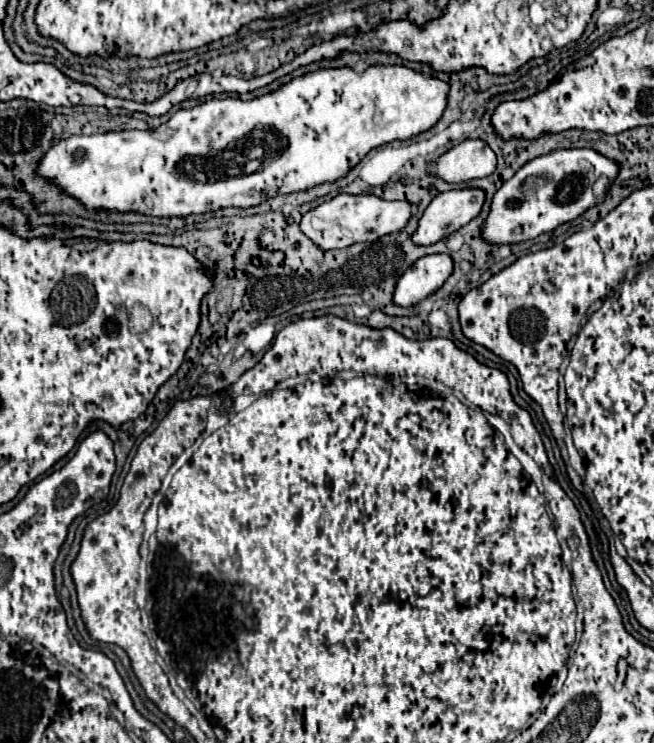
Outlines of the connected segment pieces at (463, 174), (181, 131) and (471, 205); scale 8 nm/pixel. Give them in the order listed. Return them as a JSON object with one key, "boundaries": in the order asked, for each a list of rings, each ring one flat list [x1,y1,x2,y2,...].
{"boundaries":[[[465,140,437,158,437,176,447,182,485,178,495,170,495,154,483,140]],[[371,66,363,74,357,74,353,68,329,68,329,70,317,70,305,76,299,76,287,84,283,84,277,92,259,96,255,100,235,100,235,98,221,98,221,100,209,100,205,104,199,104,195,108,179,110,171,116,169,122,161,124,155,130,123,130,123,132,105,132,105,134,93,134,93,136,69,136,55,146,51,146,43,156,41,162,37,162,37,174,45,178,49,184,61,188,67,196,77,198,87,210,93,212,137,212,145,216,157,216,157,218,185,218,189,214,205,214,215,212,219,208,251,208,259,206,261,202,267,202,273,196,279,194,291,194,299,190,309,190,313,186,335,182,339,178,345,178,351,168,355,168,369,150,379,148,383,144,389,144,393,140,409,140,413,136,419,136,421,132,431,130,437,120,441,118,445,106,447,106,449,86,433,76,423,76,419,72,413,72,405,66]],[[463,188,437,194,427,206,419,228,413,234,415,244,435,244,437,240,457,232,461,226,469,224,483,210,485,190,481,188]]]}

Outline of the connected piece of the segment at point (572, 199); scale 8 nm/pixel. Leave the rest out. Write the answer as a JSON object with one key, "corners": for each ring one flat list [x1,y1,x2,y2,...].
{"corners":[[591,148,555,150,539,156,521,166,519,172,497,190,491,204,491,214,483,224,483,236,489,244,511,244,551,232,559,224,571,222,585,210,597,206,601,198,595,194,595,182,601,176,613,182,617,174,617,162]]}

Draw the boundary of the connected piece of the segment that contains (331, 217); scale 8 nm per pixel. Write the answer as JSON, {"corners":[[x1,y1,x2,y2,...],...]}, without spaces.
{"corners":[[339,194,329,202,319,204,317,208,309,210,301,220,301,230,307,238,311,238,321,250,331,248,345,248,355,242,373,242,379,236,403,230,411,220,411,202,405,200,383,200,377,196,351,196]]}

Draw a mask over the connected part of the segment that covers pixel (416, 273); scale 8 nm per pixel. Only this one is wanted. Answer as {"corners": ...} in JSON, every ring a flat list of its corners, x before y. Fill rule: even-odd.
{"corners":[[431,254,419,258,397,282,395,304,413,306,437,292,453,274,453,258,449,254]]}

